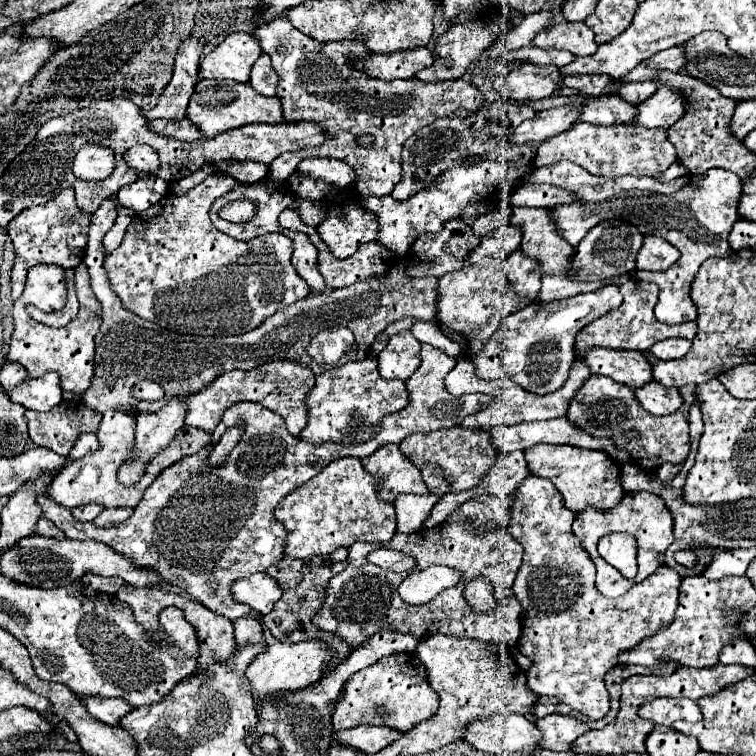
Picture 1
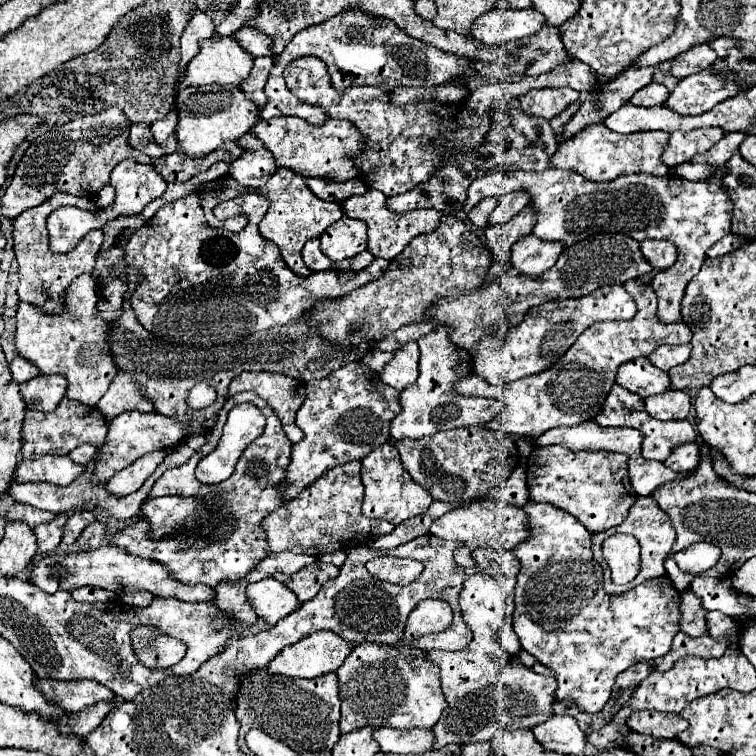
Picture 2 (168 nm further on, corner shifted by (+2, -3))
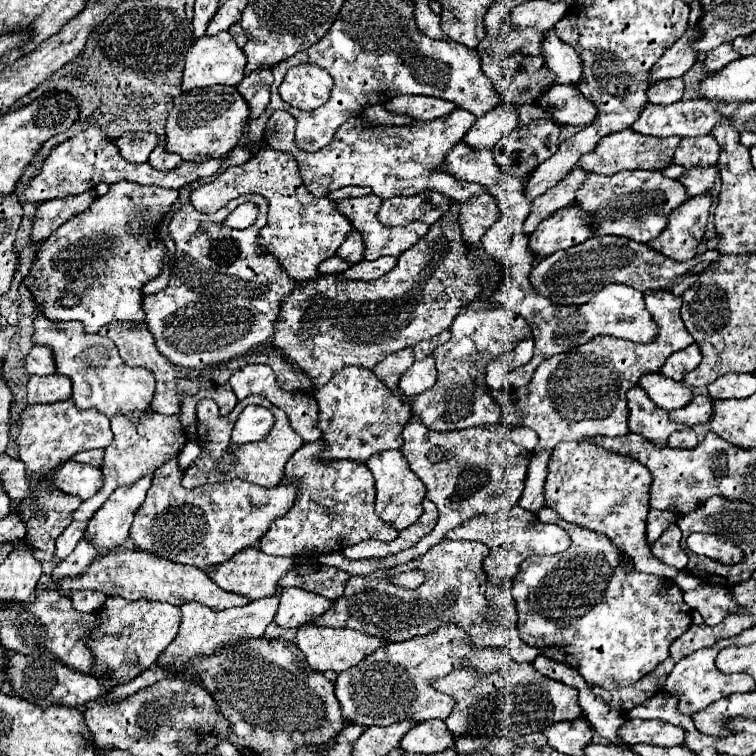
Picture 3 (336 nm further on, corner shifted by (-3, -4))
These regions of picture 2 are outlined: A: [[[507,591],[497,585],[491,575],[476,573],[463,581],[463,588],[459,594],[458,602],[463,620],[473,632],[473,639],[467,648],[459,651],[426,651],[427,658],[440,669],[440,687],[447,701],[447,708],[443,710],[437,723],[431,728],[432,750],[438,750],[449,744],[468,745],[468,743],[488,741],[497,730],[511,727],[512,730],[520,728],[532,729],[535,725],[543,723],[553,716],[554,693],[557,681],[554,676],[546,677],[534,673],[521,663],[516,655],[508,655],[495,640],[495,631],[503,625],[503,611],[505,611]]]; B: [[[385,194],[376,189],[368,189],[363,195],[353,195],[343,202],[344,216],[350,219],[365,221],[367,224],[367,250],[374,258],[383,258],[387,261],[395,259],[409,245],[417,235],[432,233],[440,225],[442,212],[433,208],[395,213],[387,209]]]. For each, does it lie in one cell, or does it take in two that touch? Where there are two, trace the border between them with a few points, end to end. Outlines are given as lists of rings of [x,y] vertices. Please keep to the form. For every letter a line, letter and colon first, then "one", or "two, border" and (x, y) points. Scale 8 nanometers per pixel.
A: one
B: one

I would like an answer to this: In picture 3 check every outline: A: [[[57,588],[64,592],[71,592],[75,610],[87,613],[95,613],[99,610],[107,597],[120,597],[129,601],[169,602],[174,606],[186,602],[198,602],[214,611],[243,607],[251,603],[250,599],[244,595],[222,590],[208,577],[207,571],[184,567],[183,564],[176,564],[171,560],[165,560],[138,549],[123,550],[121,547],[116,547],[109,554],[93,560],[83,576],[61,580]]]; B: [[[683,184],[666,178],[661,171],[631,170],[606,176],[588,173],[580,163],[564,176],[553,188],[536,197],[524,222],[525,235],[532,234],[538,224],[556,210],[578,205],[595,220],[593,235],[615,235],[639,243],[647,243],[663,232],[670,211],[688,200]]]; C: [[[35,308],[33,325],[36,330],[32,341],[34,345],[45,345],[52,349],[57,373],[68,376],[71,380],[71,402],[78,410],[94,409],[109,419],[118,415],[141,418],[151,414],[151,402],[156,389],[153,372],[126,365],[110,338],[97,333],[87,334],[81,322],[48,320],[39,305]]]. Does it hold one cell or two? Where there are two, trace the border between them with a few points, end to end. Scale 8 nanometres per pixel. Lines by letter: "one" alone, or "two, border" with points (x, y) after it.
A: two, border (71, 592), (73, 590), (92, 589), (102, 591), (107, 596)
B: two, border (589, 173), (575, 193), (573, 204)
C: one

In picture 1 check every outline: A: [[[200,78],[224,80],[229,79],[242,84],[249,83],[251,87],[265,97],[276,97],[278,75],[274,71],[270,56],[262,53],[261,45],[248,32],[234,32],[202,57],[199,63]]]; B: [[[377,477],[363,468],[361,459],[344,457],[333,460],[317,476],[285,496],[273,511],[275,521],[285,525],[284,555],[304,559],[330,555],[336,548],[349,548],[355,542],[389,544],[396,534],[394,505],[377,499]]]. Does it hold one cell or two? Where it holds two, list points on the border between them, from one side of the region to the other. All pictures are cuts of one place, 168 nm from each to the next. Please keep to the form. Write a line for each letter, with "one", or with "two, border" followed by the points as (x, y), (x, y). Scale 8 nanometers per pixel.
A: two, border (261, 52), (252, 64), (248, 82)
B: one

